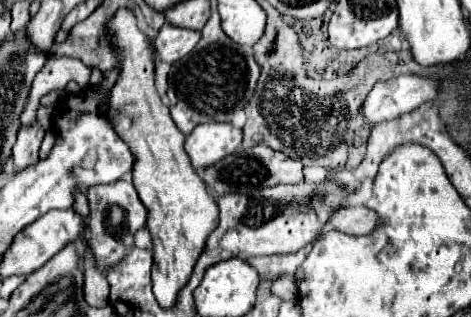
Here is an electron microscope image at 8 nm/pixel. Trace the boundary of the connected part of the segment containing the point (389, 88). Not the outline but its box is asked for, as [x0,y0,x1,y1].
[364,75,438,125]

